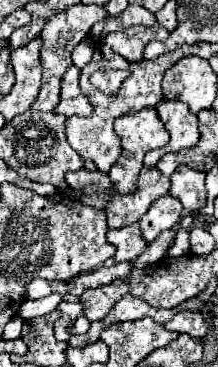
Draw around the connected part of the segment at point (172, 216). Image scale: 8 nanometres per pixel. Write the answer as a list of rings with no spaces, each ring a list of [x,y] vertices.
[[[165,194],[159,200],[155,200],[153,206],[145,212],[143,220],[139,222],[145,240],[153,242],[163,230],[175,228],[179,224],[181,216],[183,216],[183,206],[171,194]]]

